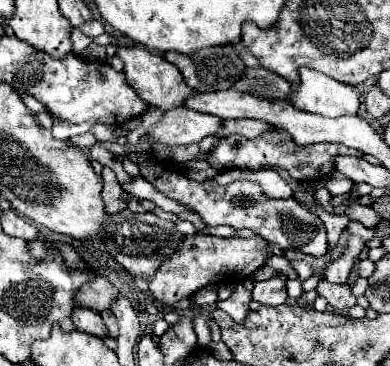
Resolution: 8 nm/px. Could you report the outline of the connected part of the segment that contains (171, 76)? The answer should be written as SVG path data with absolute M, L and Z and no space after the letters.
M119 47L117 55L125 63L125 69L123 71L125 71L127 83L151 107L161 109L161 111L169 111L169 109L181 107L185 103L185 99L189 99L191 95L195 95L195 91L191 91L185 85L179 69L175 65L171 65L169 61L165 61L161 55L157 55L157 53L153 53L153 51L145 49L145 47Z

